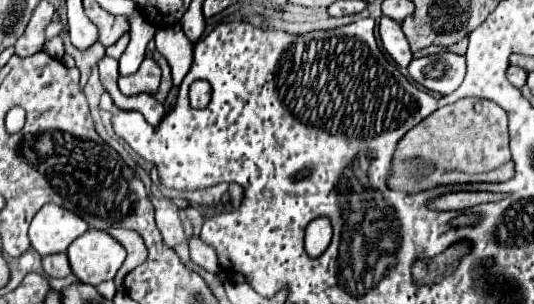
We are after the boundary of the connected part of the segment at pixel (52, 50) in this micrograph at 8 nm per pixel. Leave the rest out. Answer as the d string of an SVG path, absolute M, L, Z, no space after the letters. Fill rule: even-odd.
M55 37L55 39L49 39L49 41L45 43L43 51L45 51L47 55L55 57L55 59L61 59L61 57L63 57L63 53L65 53L65 49L63 49L63 43L61 43L61 39L59 39L59 37Z

